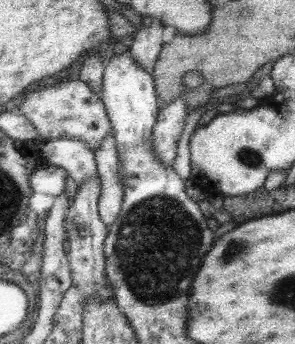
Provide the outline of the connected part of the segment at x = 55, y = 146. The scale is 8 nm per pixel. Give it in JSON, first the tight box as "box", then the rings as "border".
{"box":[39,138,98,187],"border":[[[69,138],[43,140],[39,148],[50,165],[63,166],[79,187],[88,177],[98,175],[95,150],[82,141]]]}

